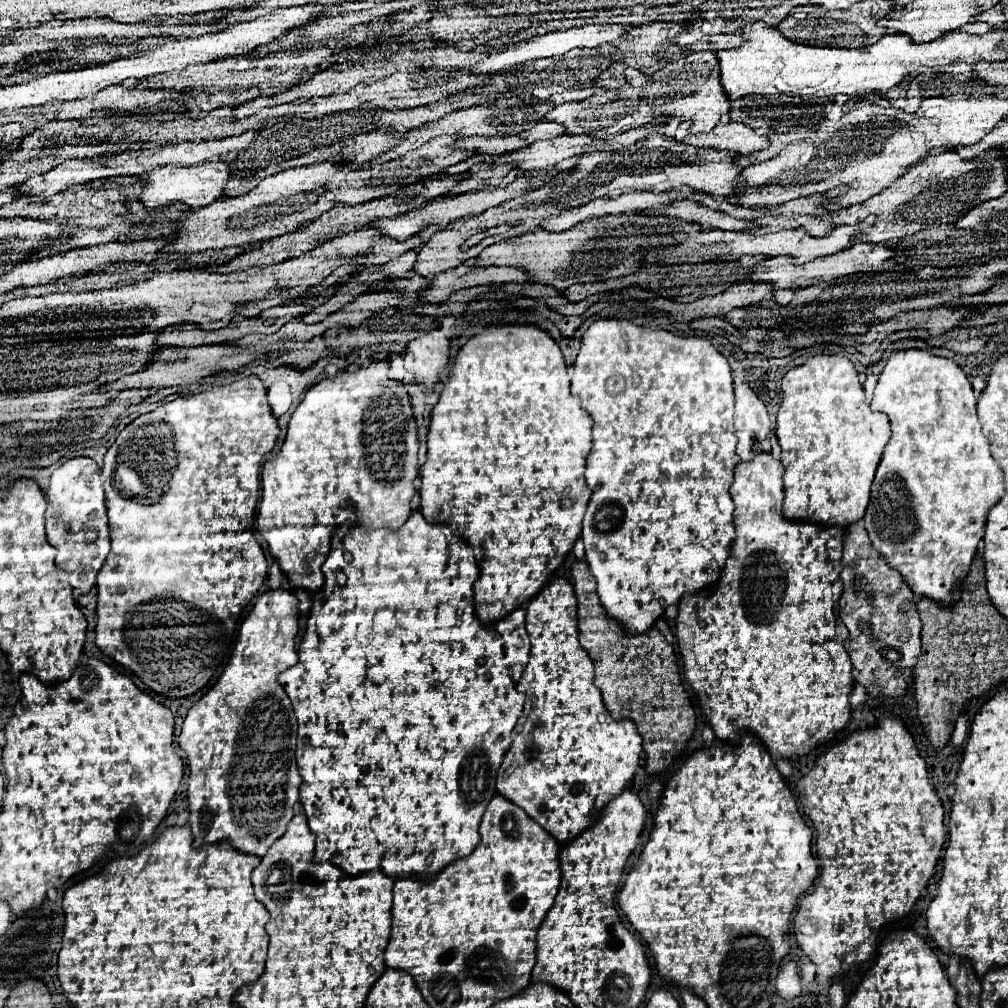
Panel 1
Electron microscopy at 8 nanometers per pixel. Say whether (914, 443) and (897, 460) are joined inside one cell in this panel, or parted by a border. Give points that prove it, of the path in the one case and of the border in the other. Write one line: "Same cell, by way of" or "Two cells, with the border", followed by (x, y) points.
Same cell, by way of (899, 460)

